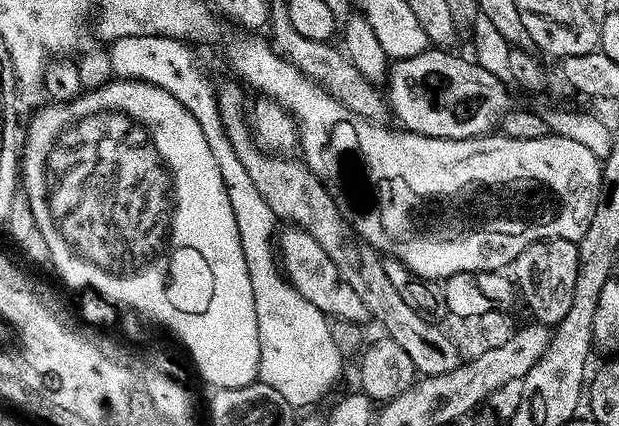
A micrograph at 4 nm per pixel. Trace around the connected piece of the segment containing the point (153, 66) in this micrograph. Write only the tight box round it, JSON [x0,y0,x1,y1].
[109,36,344,408]

